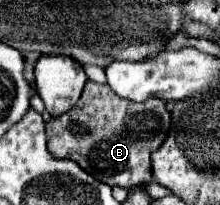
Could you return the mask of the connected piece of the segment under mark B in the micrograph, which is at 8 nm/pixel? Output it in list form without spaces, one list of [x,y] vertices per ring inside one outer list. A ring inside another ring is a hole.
[[[94,81],[86,83],[82,97],[70,111],[52,117],[46,123],[48,151],[54,157],[72,159],[98,181],[124,189],[152,181],[150,155],[158,149],[158,145],[162,145],[168,131],[170,113],[166,111],[162,99],[142,103],[128,101],[118,97],[110,85]]]

